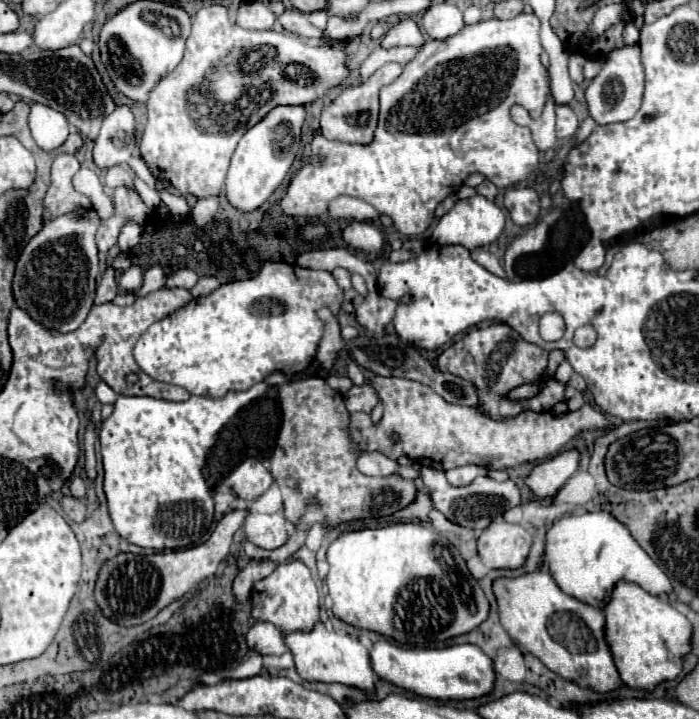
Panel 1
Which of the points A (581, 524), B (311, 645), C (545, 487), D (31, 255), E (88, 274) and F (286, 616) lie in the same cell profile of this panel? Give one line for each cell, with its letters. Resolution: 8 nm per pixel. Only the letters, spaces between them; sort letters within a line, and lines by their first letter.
A
B
C
D E
F

